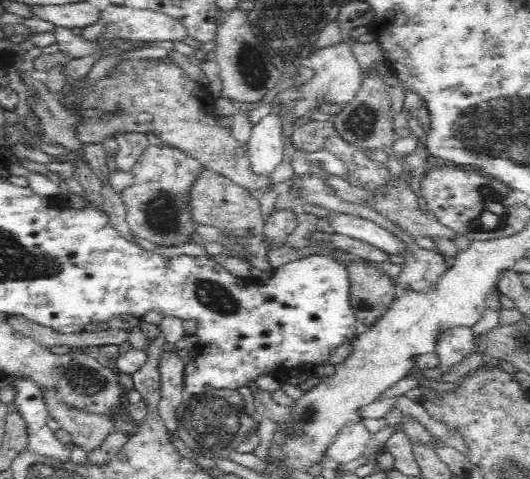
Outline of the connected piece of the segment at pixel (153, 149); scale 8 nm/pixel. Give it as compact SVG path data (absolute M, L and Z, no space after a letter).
M149 145L141 153L139 161L134 163L129 171L132 184L119 190L121 203L125 205L127 212L126 221L129 224L130 231L139 239L145 239L149 243L163 245L163 247L179 247L179 245L185 245L185 243L197 243L195 235L197 235L199 221L194 215L191 202L189 202L191 201L189 193L191 193L191 187L197 183L201 171L203 171L202 165L186 153L169 145Z

